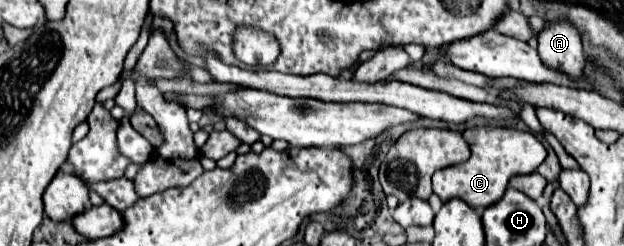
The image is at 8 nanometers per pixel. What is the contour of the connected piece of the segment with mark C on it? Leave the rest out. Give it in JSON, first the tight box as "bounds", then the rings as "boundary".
{"bounds":[432,126,546,214],"boundary":[[[478,126],[478,128],[464,130],[462,136],[472,146],[472,156],[462,164],[434,172],[432,188],[442,202],[460,198],[478,214],[502,198],[508,186],[508,180],[512,176],[532,174],[546,158],[546,148],[540,144],[540,140],[532,132],[522,132],[514,128]]]}

